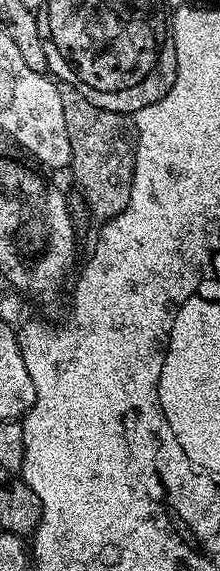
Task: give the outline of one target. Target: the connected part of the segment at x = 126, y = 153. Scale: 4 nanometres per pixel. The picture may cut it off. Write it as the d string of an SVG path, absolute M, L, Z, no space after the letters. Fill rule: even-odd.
M58 81L57 87L60 107L64 107L68 143L72 145L69 172L74 172L74 181L86 196L85 208L93 212L96 221L110 221L124 211L132 195L136 134L131 118L125 113L104 111L104 107L88 103L88 99L68 83Z

